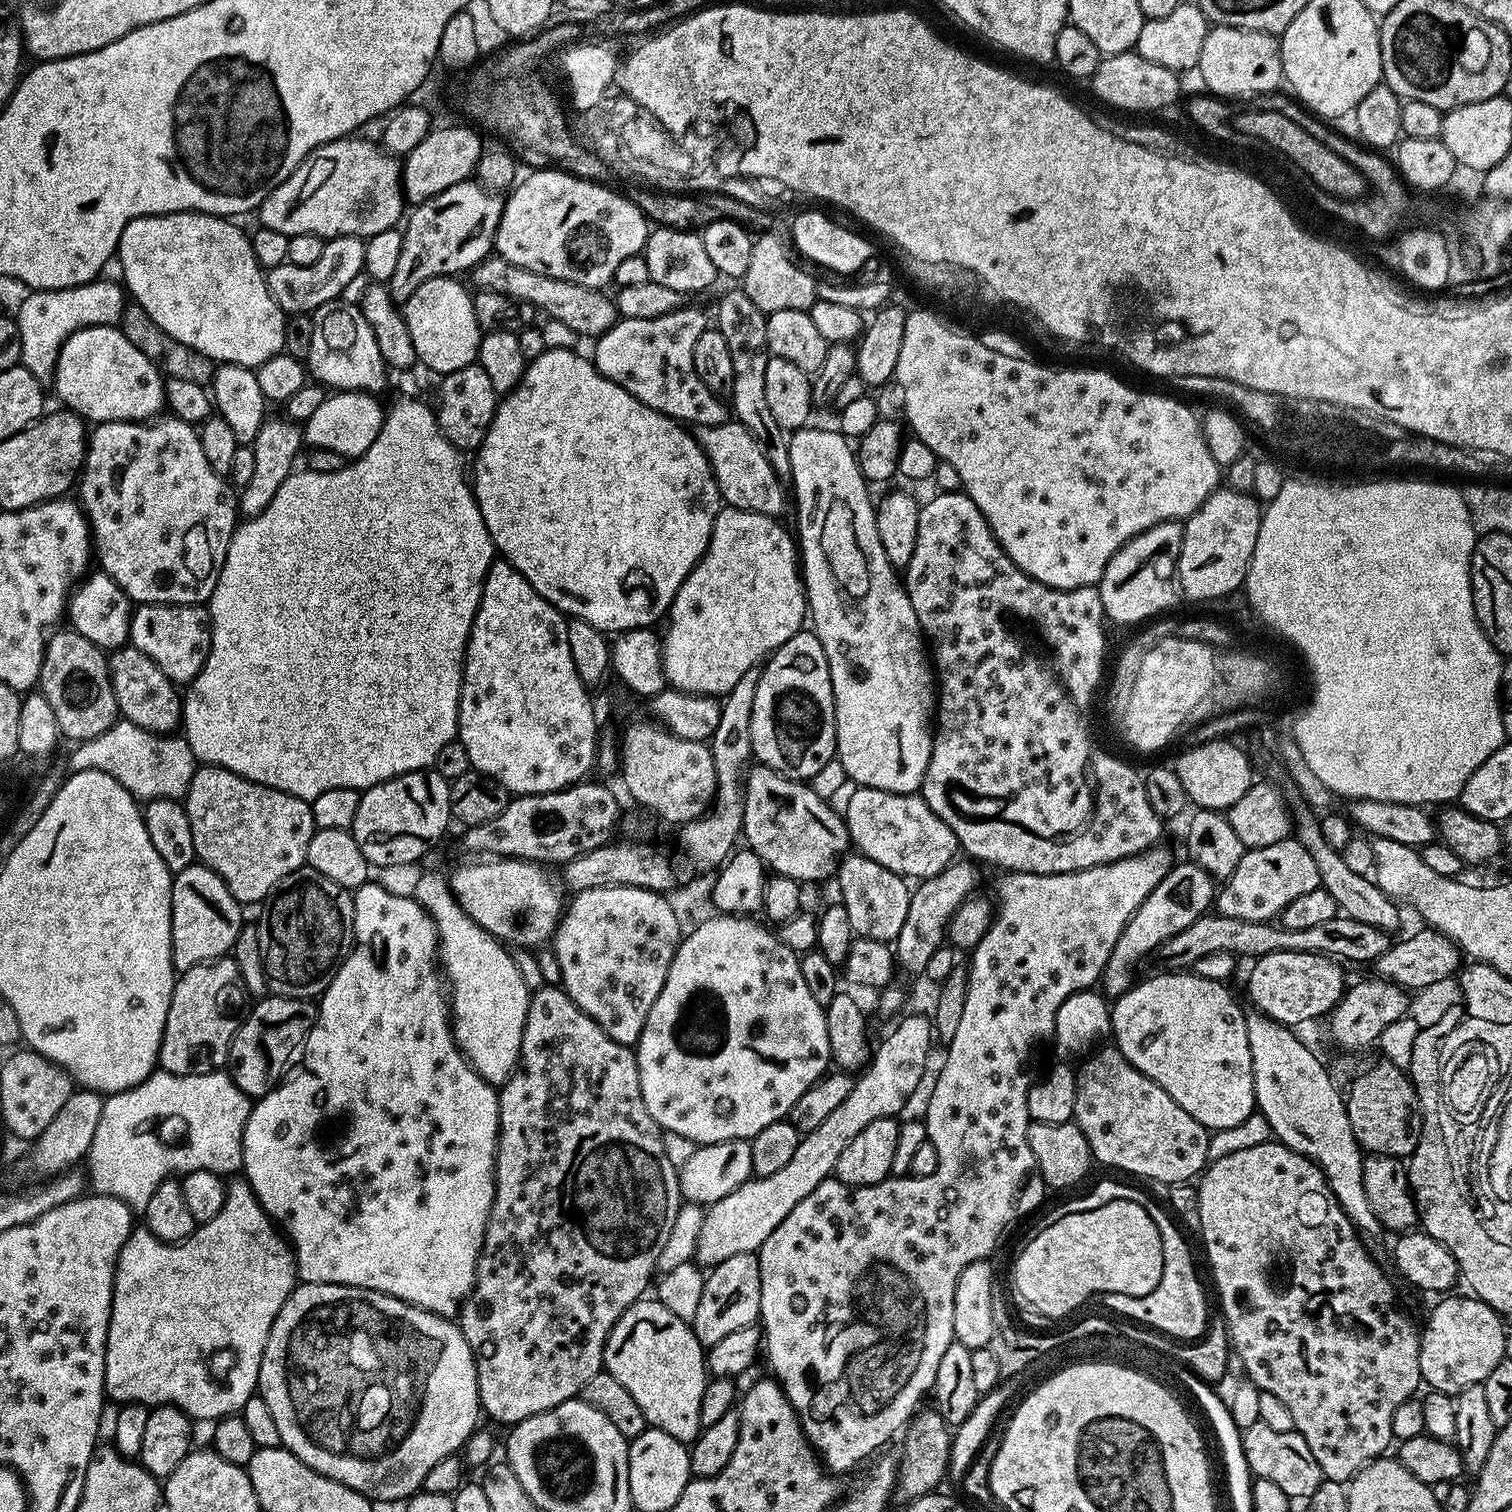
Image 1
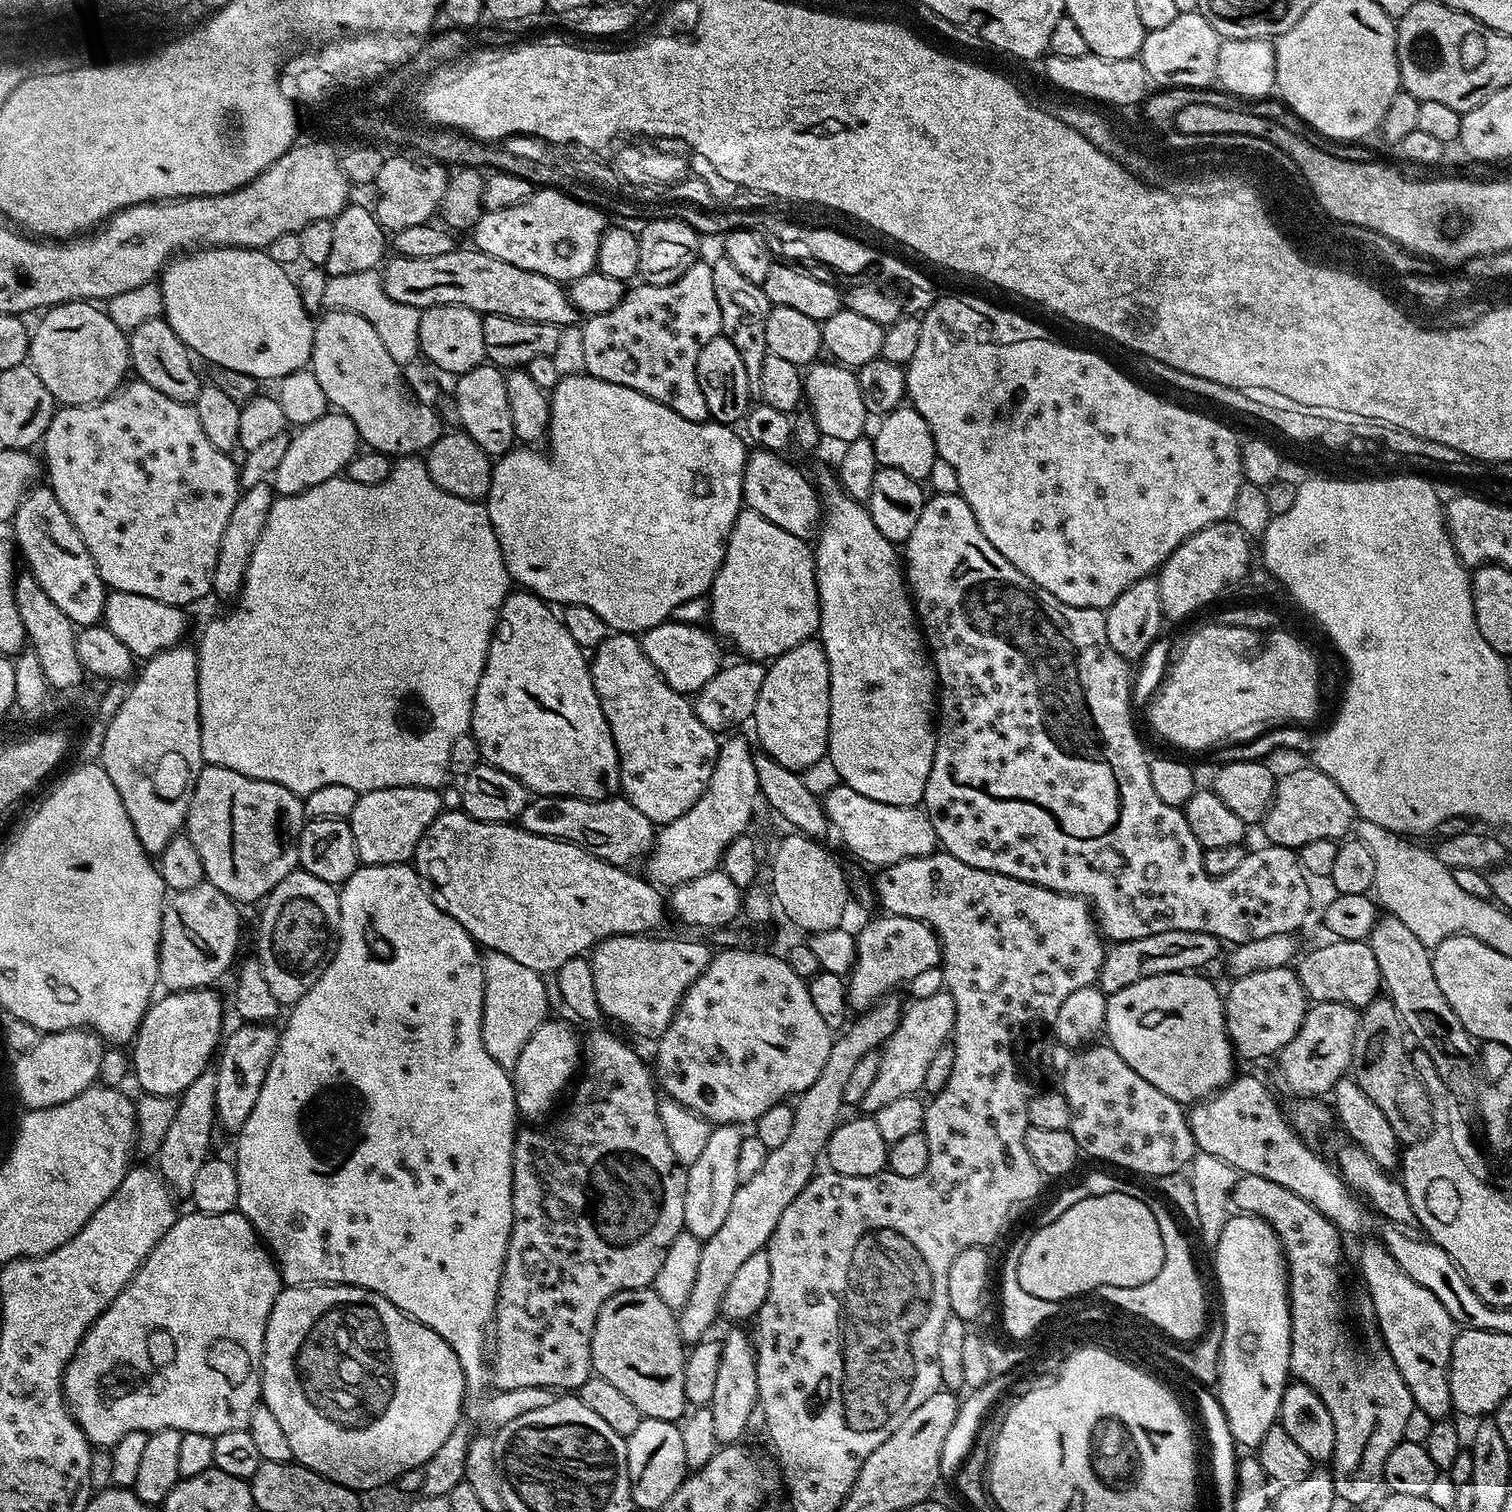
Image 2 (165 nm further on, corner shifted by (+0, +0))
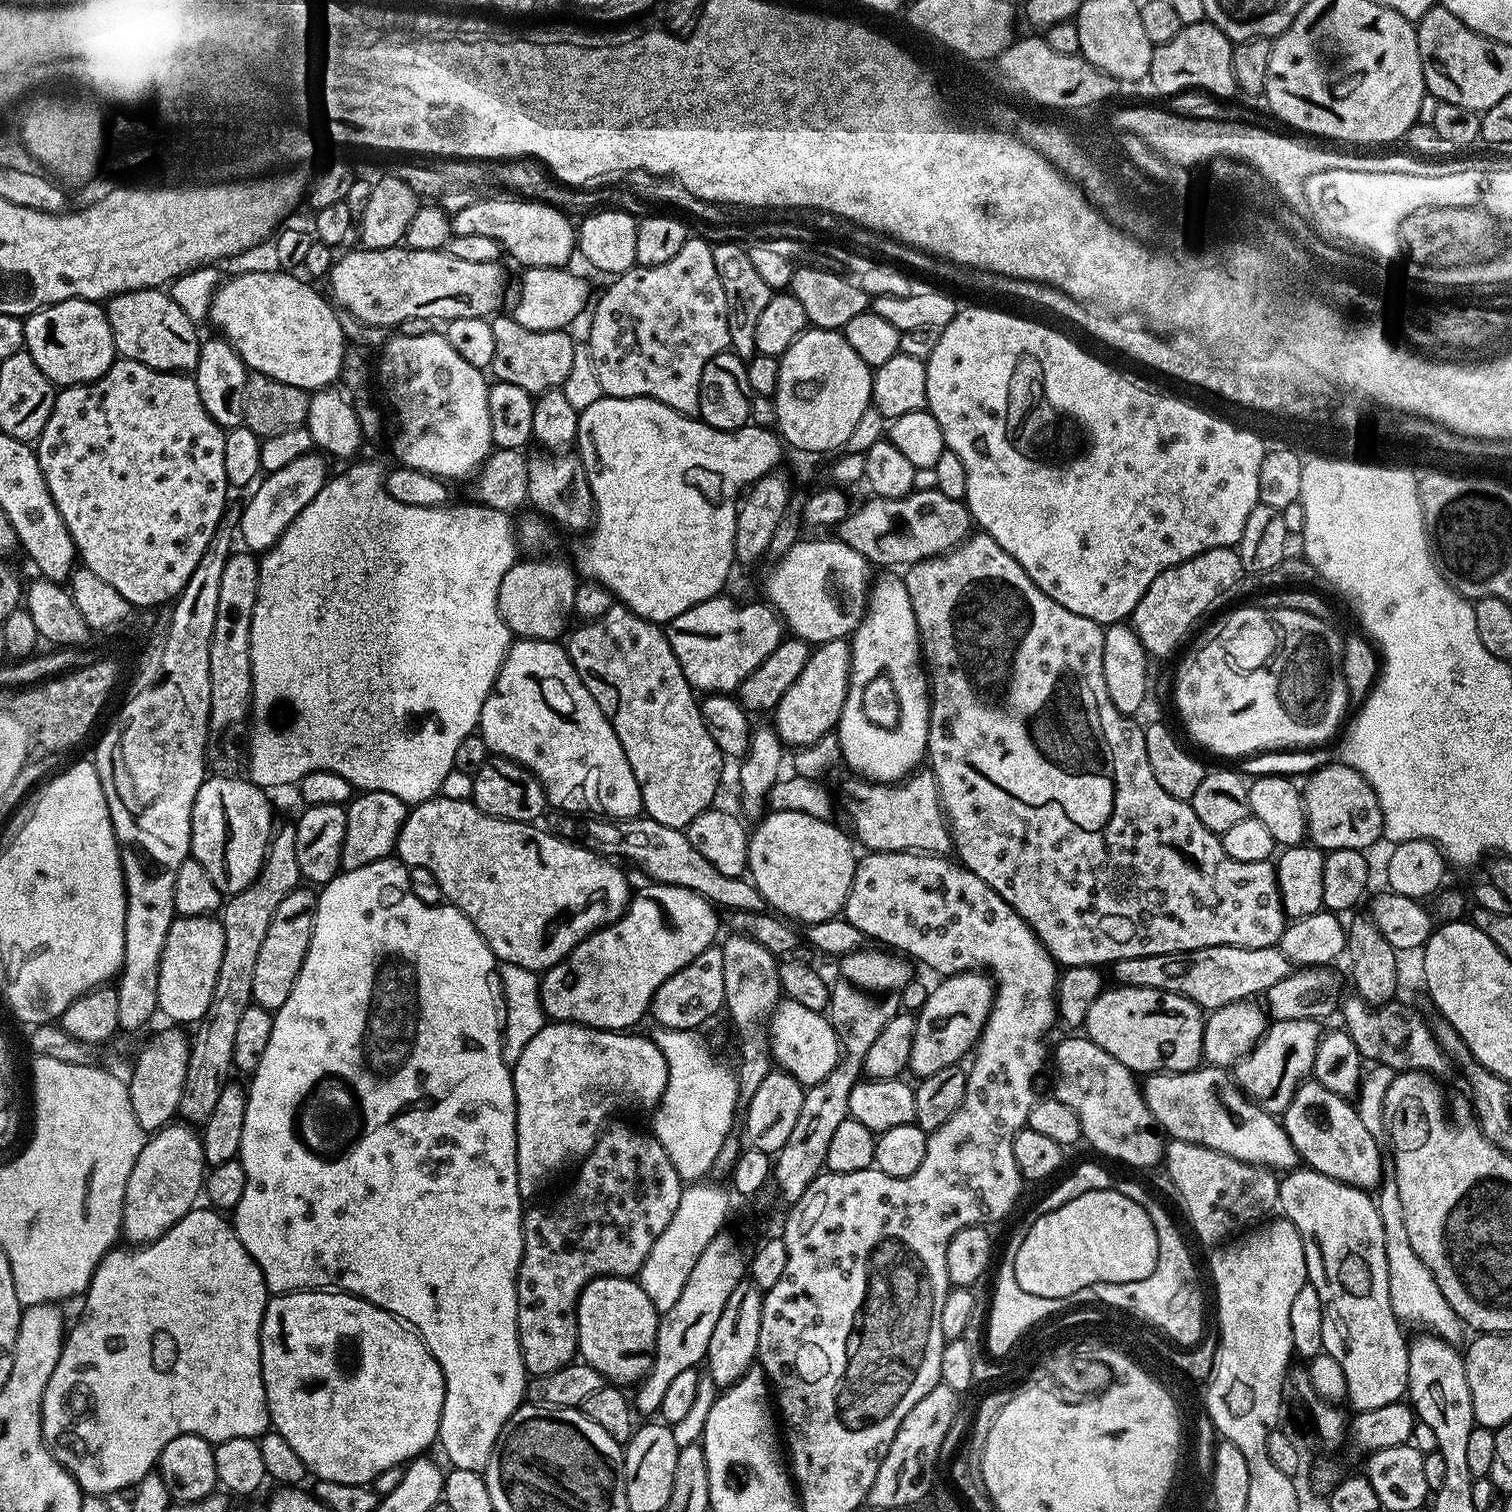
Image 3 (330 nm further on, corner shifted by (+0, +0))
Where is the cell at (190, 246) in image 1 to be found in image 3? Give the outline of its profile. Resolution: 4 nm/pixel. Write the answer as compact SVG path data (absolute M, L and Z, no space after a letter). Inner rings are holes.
M288 270L275 271L244 272L229 280L227 277L210 297L207 319L212 319L213 326L220 328L219 335L232 344L248 370L261 372L270 378L278 378L278 382L305 390L319 390L335 385L335 380L341 379L346 363L346 337L337 309L323 291L320 293L318 289L311 288L312 284L307 279L299 280L296 277L299 275Z

